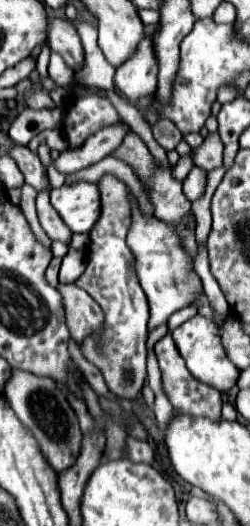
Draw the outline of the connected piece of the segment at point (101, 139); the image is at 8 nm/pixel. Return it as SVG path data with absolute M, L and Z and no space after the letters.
M120 122L116 128L102 128L100 132L96 132L96 136L90 136L80 148L66 148L64 152L60 152L60 156L54 160L54 168L68 176L100 162L122 144L124 132L128 132L128 126L124 122Z

